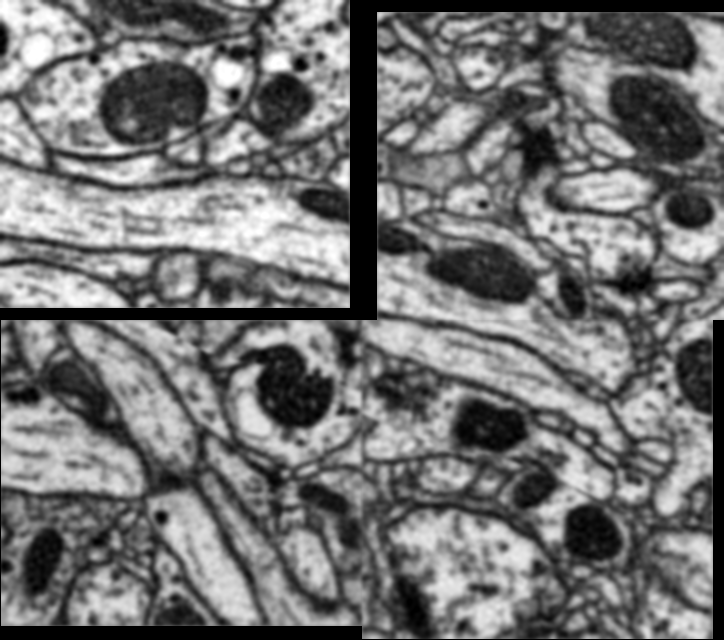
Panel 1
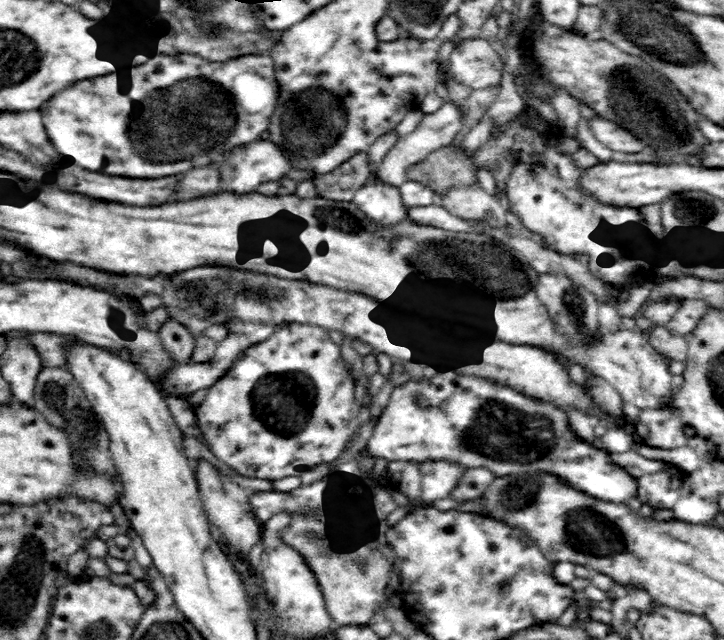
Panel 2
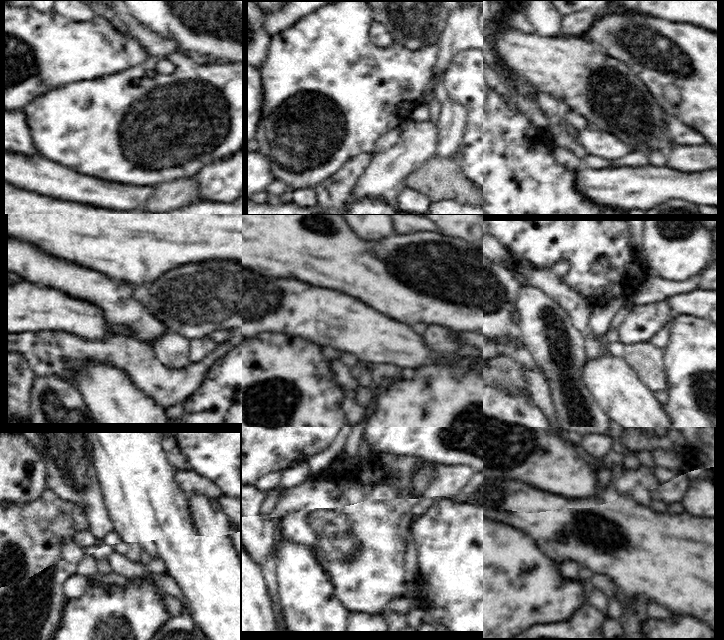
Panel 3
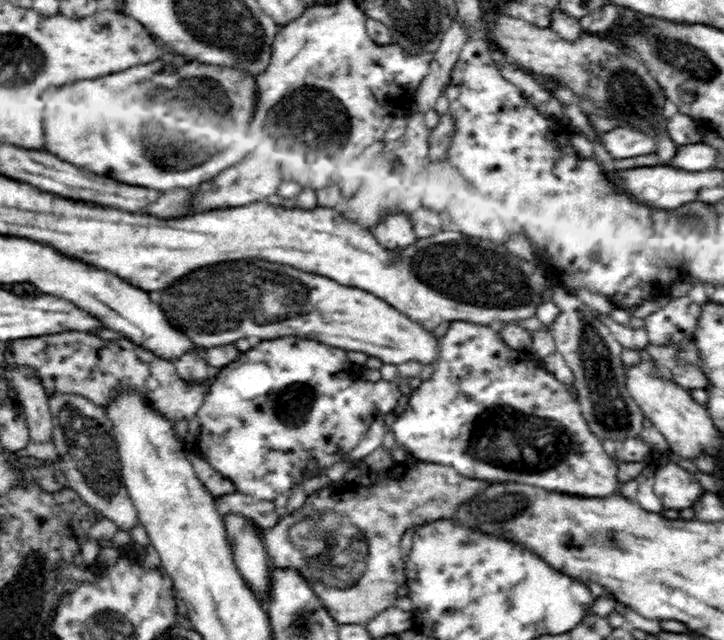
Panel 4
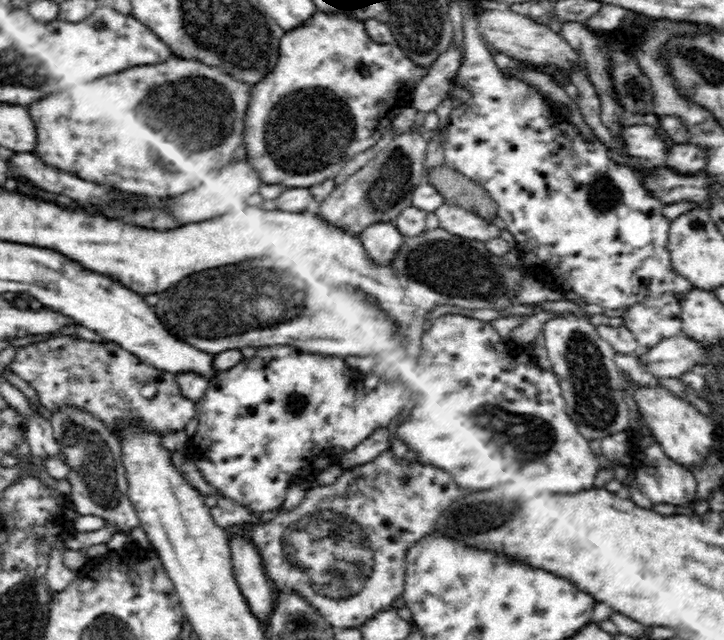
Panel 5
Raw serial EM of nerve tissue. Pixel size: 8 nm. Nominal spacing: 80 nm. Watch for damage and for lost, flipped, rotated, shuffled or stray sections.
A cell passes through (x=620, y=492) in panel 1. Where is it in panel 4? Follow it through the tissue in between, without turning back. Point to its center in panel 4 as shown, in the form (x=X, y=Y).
(x=677, y=489)

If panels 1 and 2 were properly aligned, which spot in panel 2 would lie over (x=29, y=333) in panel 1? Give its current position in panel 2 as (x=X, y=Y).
(x=14, y=344)

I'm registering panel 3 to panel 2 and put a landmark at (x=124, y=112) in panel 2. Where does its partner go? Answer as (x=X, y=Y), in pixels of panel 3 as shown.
(x=114, y=114)

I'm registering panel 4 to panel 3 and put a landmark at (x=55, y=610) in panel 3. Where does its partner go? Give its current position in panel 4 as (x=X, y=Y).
(x=50, y=609)

